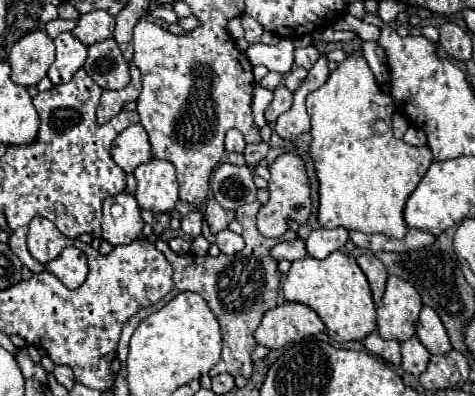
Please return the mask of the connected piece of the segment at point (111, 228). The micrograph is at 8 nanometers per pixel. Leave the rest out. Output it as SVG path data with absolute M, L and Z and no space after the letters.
M119 192L103 200L101 228L103 240L107 240L109 244L127 246L135 242L137 238L141 238L143 226L145 222L141 218L141 208L133 194Z

